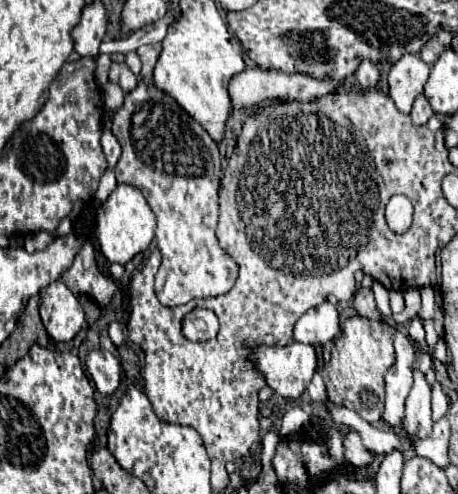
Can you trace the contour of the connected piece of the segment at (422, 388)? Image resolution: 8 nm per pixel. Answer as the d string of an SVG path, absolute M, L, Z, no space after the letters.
M414 369L414 385L406 399L406 415L404 415L404 429L412 437L426 437L432 431L430 393L432 389L424 373Z

